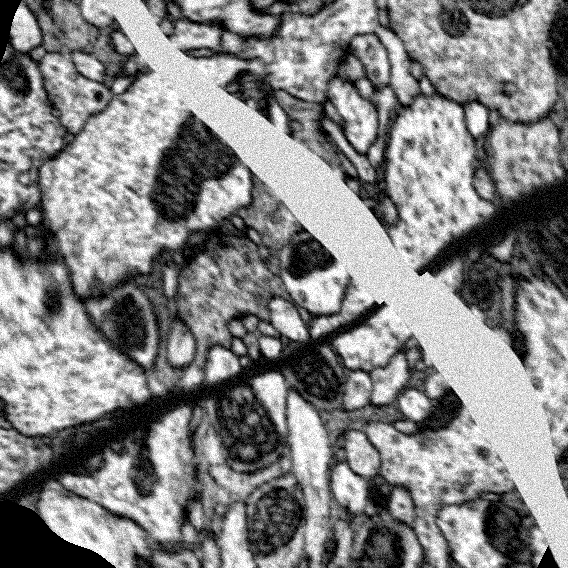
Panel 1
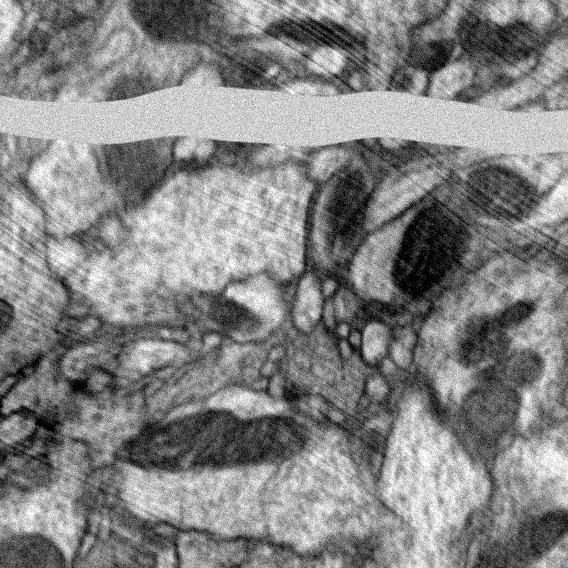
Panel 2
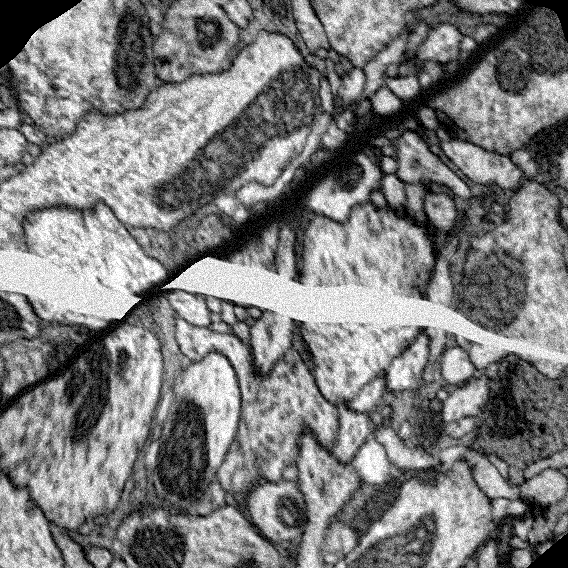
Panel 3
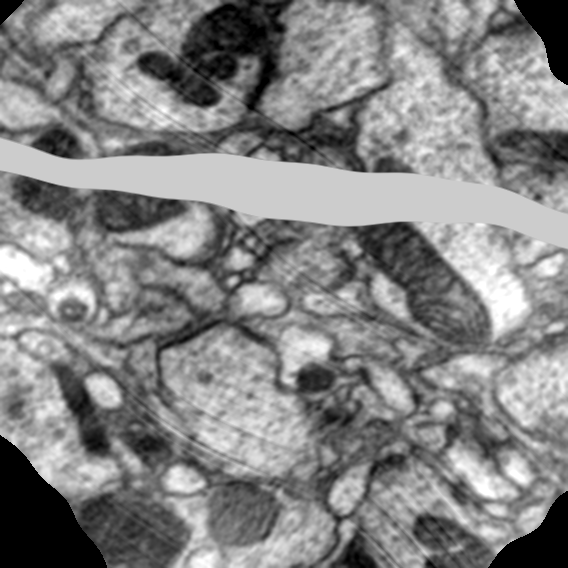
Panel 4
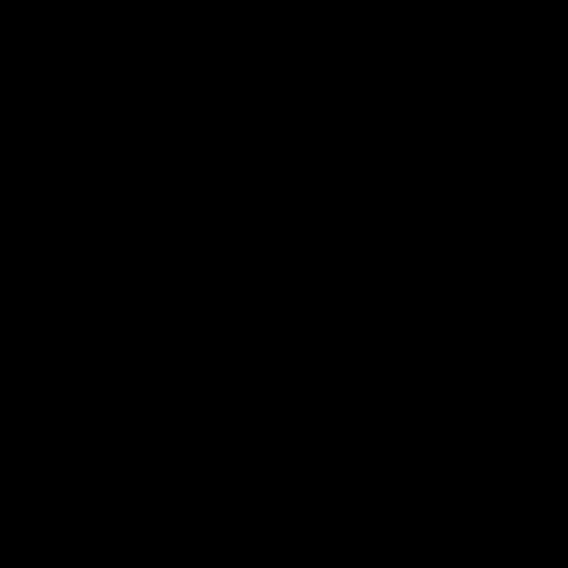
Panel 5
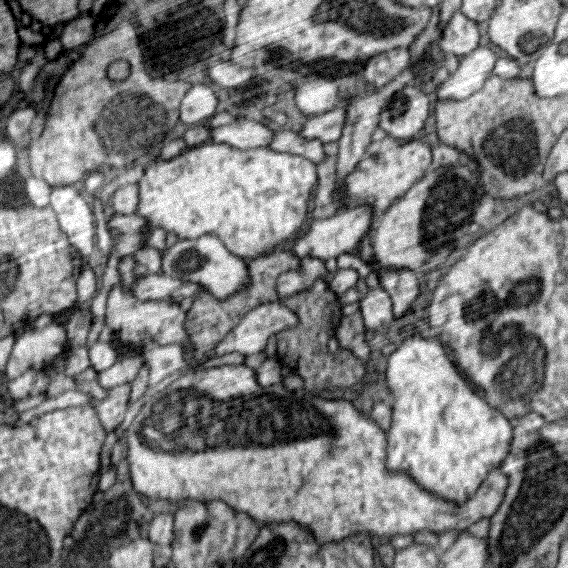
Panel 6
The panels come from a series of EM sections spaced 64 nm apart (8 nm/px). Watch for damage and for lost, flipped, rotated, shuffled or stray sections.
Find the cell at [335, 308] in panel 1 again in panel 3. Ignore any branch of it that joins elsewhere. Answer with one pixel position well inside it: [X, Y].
[346, 182]

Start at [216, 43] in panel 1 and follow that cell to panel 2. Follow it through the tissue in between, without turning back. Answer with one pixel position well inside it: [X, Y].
[95, 518]

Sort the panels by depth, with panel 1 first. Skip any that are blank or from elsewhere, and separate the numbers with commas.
1, 2, 4, 6, 3

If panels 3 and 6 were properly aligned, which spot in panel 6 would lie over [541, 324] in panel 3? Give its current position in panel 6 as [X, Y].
[114, 73]

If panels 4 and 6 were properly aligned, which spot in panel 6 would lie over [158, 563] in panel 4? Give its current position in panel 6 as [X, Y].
[141, 38]

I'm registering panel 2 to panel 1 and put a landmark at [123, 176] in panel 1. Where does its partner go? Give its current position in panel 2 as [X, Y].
[267, 481]

